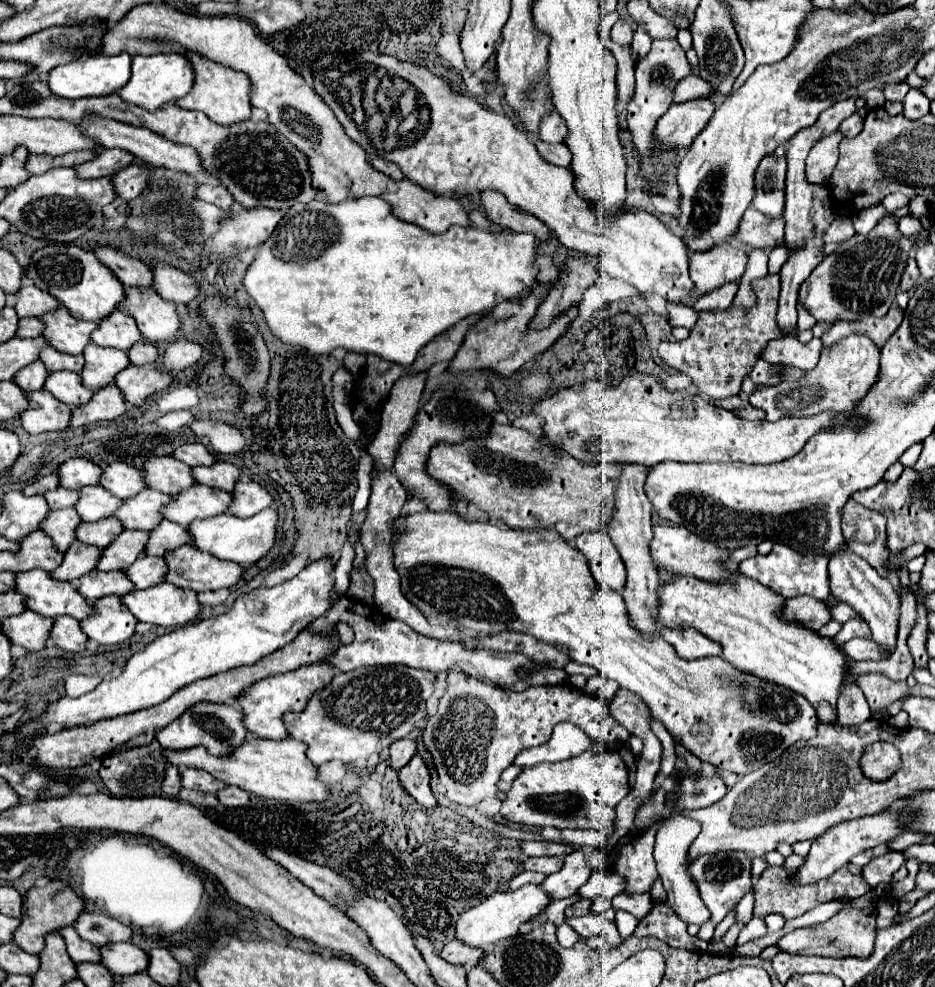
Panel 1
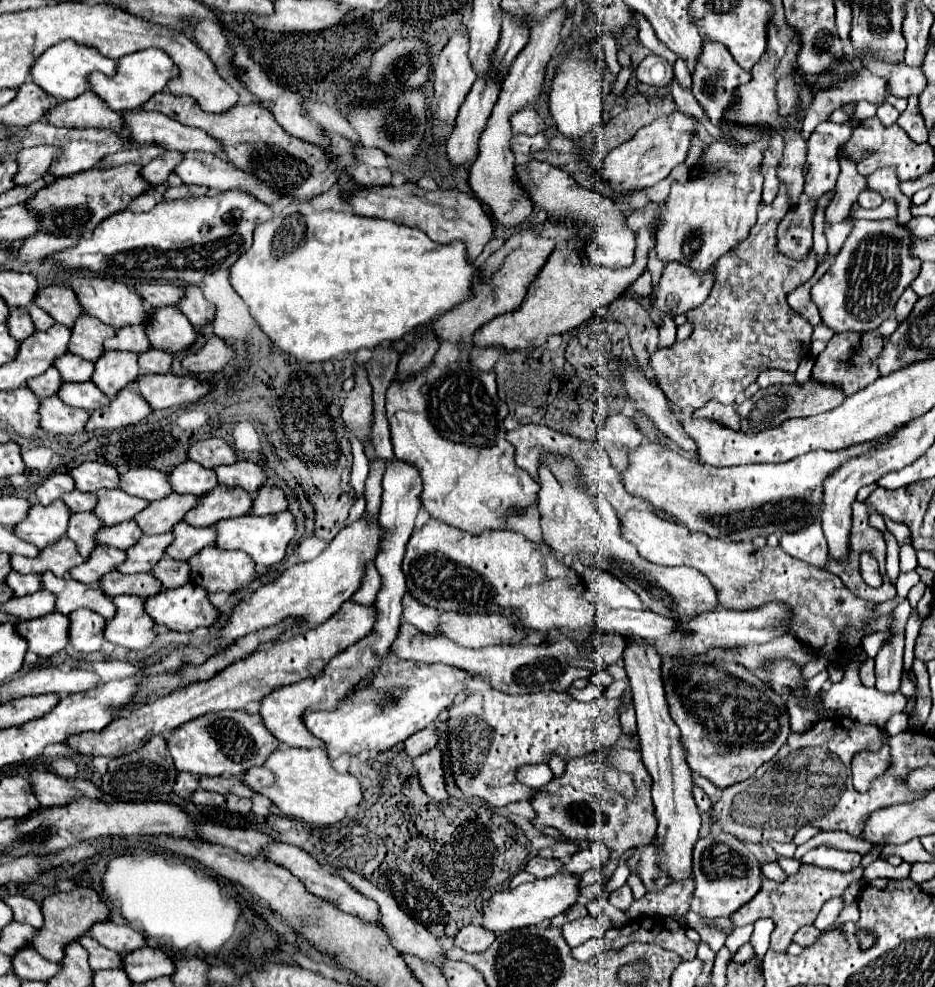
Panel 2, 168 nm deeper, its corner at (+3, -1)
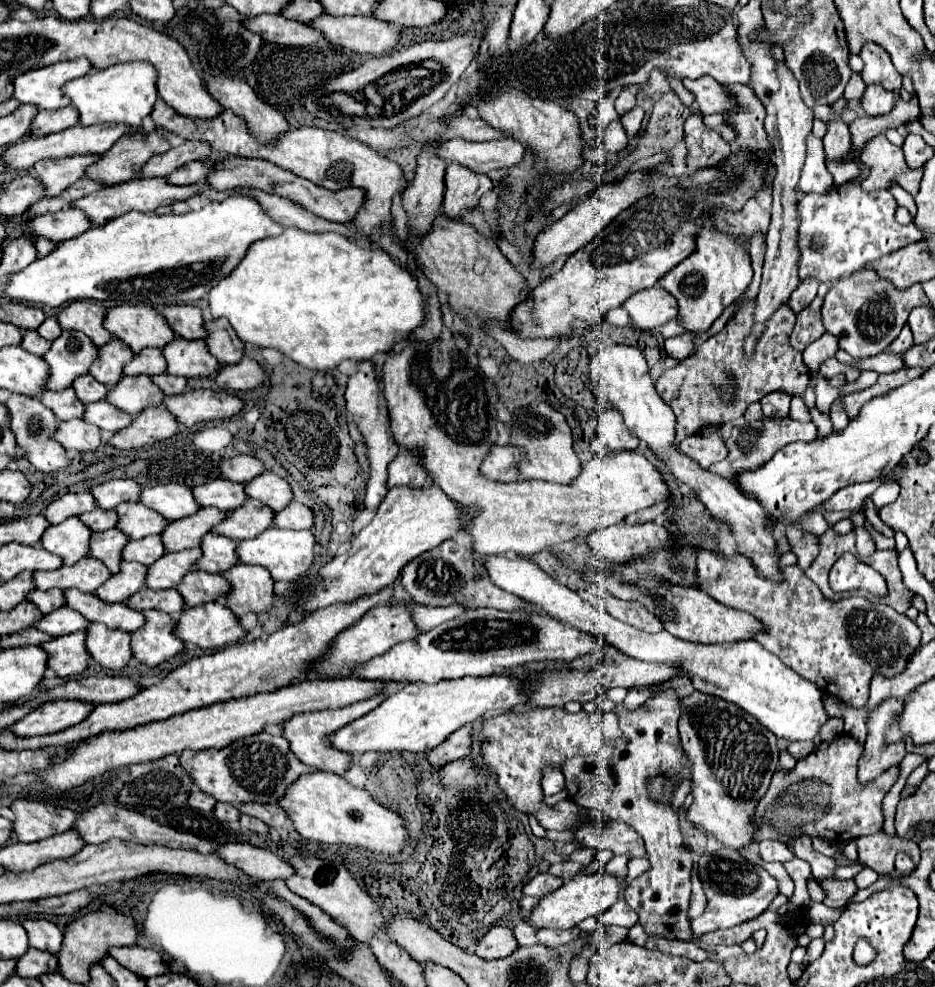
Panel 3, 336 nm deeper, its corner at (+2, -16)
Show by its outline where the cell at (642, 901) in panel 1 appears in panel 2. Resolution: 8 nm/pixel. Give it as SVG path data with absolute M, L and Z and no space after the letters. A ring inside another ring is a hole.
M623 885L621 889L615 889L611 895L609 895L609 903L617 909L627 909L631 903L633 903L633 893L629 889L629 885Z

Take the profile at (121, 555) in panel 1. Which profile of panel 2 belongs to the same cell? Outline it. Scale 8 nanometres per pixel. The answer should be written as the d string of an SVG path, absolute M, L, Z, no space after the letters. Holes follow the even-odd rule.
M173 533L165 535L143 535L137 545L127 549L127 561L119 565L119 573L149 573L165 555L165 549L171 545Z

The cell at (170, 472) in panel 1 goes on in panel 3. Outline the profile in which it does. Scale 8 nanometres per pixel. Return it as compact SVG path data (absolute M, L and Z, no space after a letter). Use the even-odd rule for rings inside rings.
M212 480L206 484L194 486L192 494L200 506L214 506L222 512L230 512L246 500L244 486L228 480Z

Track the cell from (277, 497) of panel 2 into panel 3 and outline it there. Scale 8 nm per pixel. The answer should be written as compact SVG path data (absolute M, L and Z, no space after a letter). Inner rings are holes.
M292 500L284 510L274 514L274 528L288 528L288 530L302 530L314 526L314 514L308 506Z

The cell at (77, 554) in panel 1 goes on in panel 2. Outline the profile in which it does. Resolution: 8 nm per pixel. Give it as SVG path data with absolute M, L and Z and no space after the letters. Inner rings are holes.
M97 545L97 549L93 549L93 553L83 565L71 569L71 577L85 585L93 585L99 583L99 579L105 573L115 571L115 567L121 565L121 561L125 561L125 551L107 545Z

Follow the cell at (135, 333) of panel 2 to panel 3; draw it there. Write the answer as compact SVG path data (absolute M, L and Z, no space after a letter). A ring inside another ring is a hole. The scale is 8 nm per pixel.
M144 348L142 352L134 354L134 358L124 366L124 374L126 376L138 376L138 374L146 374L146 376L154 376L154 374L162 374L166 370L166 362L164 356L158 348Z

